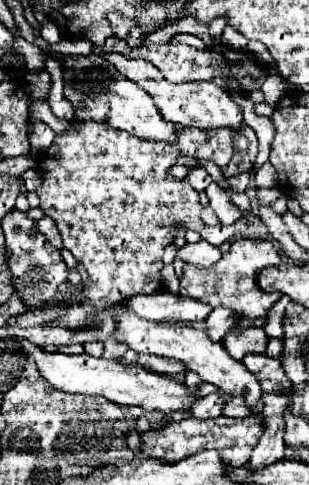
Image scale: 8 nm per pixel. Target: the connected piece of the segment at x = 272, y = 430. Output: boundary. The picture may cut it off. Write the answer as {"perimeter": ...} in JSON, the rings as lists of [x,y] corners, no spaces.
{"perimeter":[[[262,393],[264,435],[260,437],[258,445],[252,451],[252,459],[250,459],[252,469],[266,467],[280,459],[286,459],[284,411],[288,409],[288,399],[290,397],[286,393]]]}

